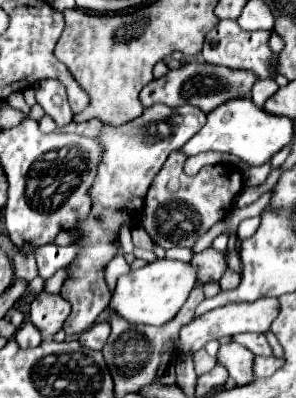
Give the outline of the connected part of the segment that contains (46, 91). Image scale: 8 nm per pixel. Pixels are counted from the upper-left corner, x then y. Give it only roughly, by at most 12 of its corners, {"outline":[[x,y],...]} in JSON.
{"outline":[[58,79],[34,85],[36,103],[58,127],[72,121],[66,87]]}

